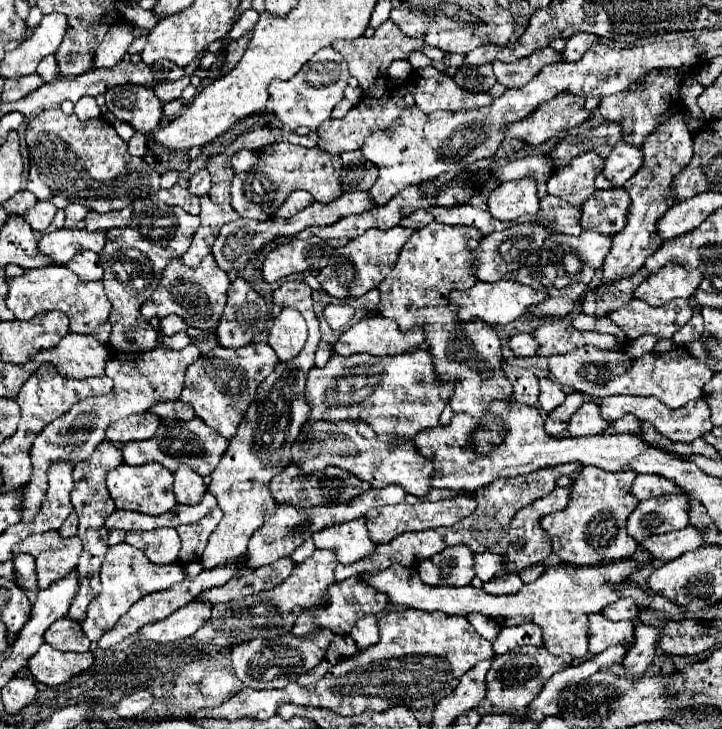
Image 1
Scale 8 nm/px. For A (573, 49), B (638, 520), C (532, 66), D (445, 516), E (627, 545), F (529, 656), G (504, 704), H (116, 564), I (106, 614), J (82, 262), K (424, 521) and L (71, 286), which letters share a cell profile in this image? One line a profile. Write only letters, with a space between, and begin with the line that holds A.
A
B
C
D K
E
F G
H I
J
L

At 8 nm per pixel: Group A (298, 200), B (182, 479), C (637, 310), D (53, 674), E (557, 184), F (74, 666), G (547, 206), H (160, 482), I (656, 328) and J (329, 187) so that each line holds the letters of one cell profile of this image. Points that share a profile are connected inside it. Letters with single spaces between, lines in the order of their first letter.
A
B
C I
D F
E
G
H
J

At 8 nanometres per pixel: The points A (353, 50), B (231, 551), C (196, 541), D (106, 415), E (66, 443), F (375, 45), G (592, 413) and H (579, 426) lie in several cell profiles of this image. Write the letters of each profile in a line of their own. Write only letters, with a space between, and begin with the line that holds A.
A F
B
C
D E
G H

